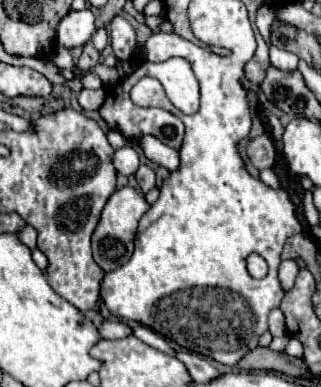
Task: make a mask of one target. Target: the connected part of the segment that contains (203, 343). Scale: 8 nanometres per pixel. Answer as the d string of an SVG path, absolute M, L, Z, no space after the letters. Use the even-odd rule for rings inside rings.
M251 22L248 25L248 41L244 37L244 51L238 55L231 53L230 57L214 55L212 51L198 47L174 33L152 33L146 41L146 59L150 63L162 63L172 57L182 57L190 63L200 83L200 109L196 115L182 115L168 101L162 85L152 77L144 77L132 87L130 99L136 105L160 107L174 113L182 119L186 135L180 147L178 171L172 171L168 179L164 179L158 201L150 205L150 211L139 221L132 257L126 265L106 273L100 285L100 297L114 317L146 325L152 331L172 339L180 347L224 365L236 365L250 349L258 347L258 337L268 331L268 313L280 307L280 301L284 297L284 291L278 283L278 265L284 241L290 235L302 231L290 195L284 189L272 189L260 179L250 177L236 151L238 141L248 137L252 123L248 109L248 91L240 85L244 65L253 57L257 47ZM250 253L260 253L268 261L270 271L264 279L252 279L248 275L246 257Z

